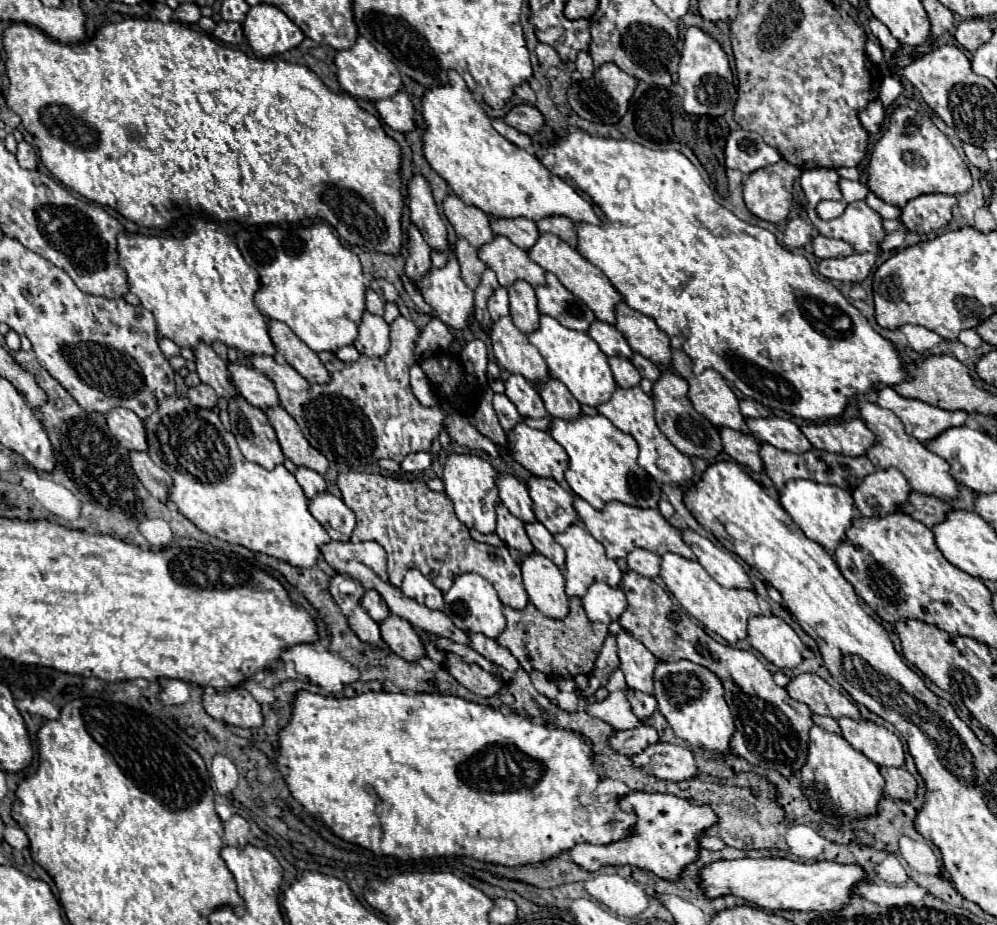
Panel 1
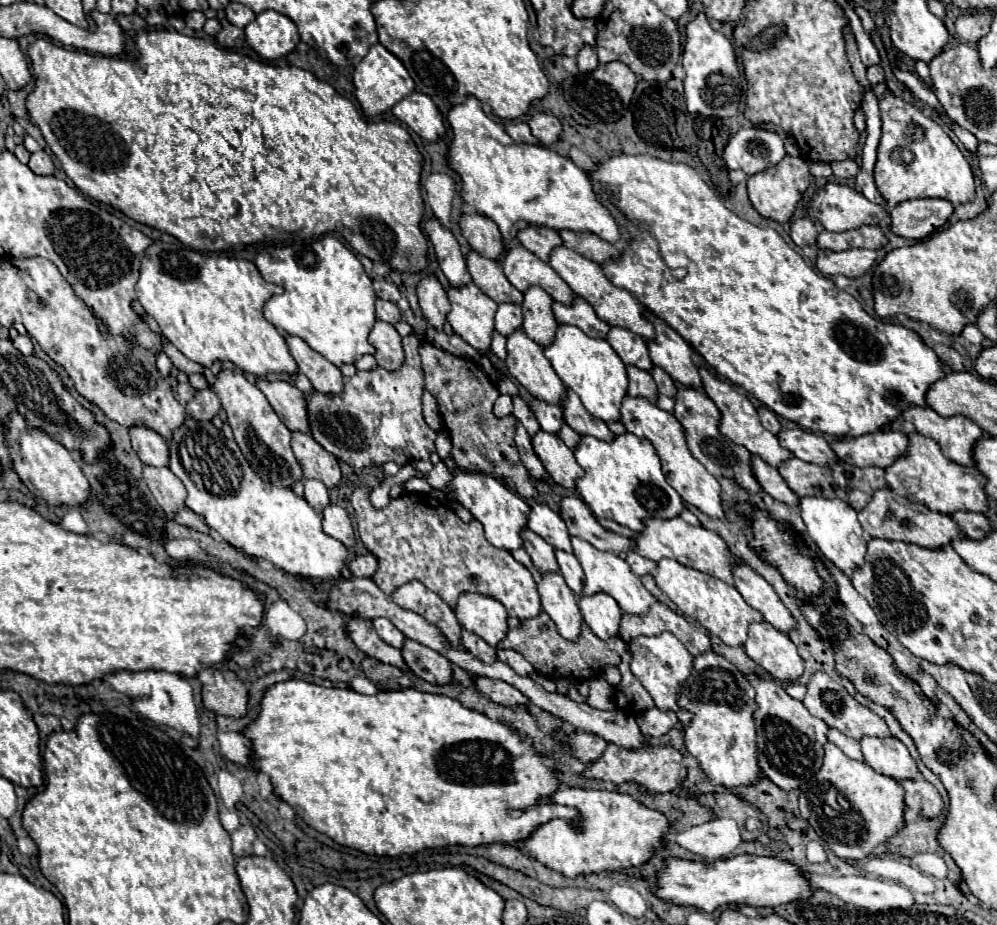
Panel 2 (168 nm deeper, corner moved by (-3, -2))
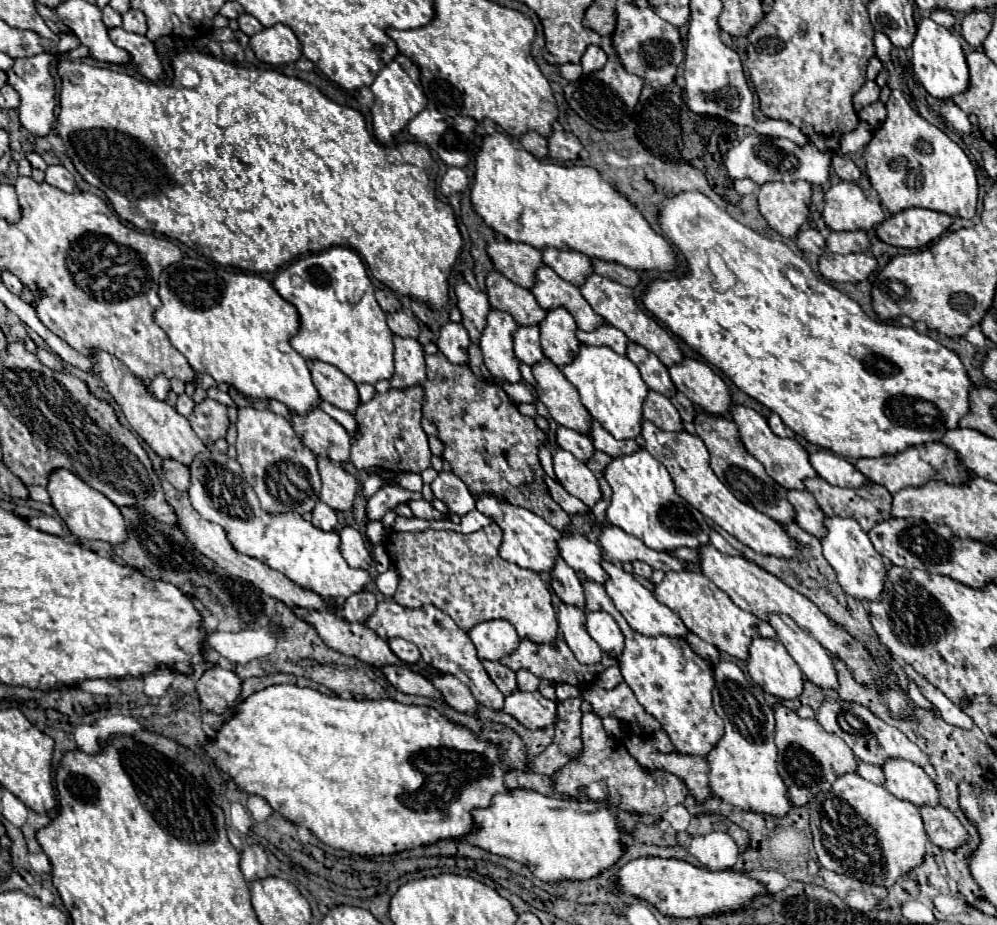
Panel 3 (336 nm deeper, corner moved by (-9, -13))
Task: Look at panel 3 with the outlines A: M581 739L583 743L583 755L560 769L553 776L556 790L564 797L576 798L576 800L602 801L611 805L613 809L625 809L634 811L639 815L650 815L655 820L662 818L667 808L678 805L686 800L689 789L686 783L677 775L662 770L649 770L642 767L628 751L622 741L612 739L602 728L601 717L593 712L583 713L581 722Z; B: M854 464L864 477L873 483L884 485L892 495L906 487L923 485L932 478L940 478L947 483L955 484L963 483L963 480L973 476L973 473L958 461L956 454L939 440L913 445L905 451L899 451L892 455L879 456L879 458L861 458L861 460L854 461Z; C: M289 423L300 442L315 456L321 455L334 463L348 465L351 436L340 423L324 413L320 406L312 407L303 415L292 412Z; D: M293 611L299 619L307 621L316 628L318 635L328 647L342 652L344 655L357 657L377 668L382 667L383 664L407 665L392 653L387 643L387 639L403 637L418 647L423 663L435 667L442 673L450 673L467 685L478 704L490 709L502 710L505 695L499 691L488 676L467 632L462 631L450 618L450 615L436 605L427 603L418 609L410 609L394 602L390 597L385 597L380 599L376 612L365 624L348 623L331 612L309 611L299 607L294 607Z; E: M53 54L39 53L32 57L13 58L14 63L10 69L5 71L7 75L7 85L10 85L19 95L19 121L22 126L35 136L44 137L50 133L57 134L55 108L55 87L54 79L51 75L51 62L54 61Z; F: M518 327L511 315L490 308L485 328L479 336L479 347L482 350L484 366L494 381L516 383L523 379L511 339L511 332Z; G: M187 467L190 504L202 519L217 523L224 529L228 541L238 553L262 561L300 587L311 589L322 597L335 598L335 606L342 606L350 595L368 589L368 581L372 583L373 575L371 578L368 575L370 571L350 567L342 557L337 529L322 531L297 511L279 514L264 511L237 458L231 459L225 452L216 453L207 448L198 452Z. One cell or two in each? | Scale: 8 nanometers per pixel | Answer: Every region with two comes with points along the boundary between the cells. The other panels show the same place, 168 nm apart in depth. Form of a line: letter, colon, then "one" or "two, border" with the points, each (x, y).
A: one
B: one
C: one
D: two, border (364, 624), (375, 632), (386, 640)
E: one
F: one
G: one

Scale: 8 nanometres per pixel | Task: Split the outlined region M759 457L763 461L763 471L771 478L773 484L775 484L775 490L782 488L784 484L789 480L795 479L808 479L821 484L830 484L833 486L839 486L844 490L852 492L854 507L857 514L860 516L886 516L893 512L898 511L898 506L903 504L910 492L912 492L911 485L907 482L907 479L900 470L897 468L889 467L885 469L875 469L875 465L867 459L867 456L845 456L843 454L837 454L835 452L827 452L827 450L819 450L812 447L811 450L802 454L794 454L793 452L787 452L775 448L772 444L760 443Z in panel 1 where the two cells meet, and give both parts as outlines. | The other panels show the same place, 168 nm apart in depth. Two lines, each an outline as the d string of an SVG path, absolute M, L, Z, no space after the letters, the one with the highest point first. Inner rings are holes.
M760 443L759 457L763 461L762 470L775 484L775 490L782 488L789 480L808 479L821 484L839 486L839 488L853 493L853 490L857 489L857 485L863 481L867 474L875 472L875 465L865 455L845 456L814 447L802 454L794 454L793 452L779 450L772 444Z
M889 467L875 469L872 474L867 474L863 481L853 490L854 507L860 516L886 516L898 511L898 506L903 504L912 492L911 485L900 470Z

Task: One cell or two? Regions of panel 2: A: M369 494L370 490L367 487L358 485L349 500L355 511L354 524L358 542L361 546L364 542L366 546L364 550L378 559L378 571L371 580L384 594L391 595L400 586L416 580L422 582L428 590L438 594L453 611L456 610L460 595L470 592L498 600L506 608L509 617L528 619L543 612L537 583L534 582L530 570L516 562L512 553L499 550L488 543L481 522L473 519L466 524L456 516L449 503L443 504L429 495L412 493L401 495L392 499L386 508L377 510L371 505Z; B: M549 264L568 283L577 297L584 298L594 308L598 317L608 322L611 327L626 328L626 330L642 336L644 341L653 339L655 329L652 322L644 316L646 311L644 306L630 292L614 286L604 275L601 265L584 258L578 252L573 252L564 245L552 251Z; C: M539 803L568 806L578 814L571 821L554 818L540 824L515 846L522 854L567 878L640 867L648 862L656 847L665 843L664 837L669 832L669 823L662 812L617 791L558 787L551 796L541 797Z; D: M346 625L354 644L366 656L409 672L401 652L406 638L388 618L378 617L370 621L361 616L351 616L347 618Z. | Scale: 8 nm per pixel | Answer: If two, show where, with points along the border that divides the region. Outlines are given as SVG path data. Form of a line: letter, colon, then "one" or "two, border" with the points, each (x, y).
A: one
B: one
C: one
D: two, border (372, 621), (372, 627), (375, 632), (387, 643), (400, 649)

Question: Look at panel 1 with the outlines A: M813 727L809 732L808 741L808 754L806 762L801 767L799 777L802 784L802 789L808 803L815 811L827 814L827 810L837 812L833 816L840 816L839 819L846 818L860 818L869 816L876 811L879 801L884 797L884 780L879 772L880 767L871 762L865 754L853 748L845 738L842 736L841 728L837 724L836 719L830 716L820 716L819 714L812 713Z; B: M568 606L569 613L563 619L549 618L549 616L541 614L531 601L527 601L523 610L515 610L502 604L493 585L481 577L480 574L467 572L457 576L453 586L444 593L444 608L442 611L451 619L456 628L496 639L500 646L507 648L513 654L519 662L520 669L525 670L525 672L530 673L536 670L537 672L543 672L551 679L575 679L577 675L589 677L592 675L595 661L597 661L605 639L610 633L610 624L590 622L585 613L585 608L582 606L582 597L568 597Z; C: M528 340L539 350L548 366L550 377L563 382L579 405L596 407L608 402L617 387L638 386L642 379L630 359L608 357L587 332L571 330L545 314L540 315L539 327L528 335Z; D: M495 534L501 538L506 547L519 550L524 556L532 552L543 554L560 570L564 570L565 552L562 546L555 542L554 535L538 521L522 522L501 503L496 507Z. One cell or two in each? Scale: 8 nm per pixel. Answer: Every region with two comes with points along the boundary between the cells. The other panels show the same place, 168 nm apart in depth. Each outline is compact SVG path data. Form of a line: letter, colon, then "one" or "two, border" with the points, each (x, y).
A: two, border (814, 725), (817, 724), (822, 729), (841, 735)
B: two, border (503, 604), (501, 611), (505, 624), (495, 638)
C: two, border (608, 357), (609, 369), (618, 386)
D: two, border (524, 523), (524, 532), (536, 551)

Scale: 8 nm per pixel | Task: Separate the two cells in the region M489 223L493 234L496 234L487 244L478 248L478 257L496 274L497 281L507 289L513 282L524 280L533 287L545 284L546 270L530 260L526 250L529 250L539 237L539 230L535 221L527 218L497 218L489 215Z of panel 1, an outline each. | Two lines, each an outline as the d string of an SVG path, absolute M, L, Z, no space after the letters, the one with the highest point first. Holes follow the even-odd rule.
M489 215L489 223L493 234L509 238L525 251L535 244L540 234L535 221L527 218L497 218Z
M495 235L491 242L479 247L478 257L496 274L497 281L505 289L517 280L524 280L533 287L545 284L546 270L505 236Z

